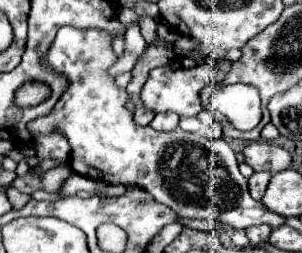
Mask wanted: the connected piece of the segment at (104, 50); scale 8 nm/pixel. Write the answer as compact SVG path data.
M71 26L59 28L49 52L43 56L43 64L55 74L65 76L69 86L57 100L53 114L31 121L27 125L29 130L61 130L71 144L73 172L107 184L141 186L155 202L165 204L181 218L219 220L233 230L245 230L255 224L277 228L285 222L283 216L251 198L235 152L225 140L209 140L183 130L157 132L151 126L135 124L133 114L125 110L127 92L117 88L109 76L109 68L115 62L111 36L105 32L75 30Z

